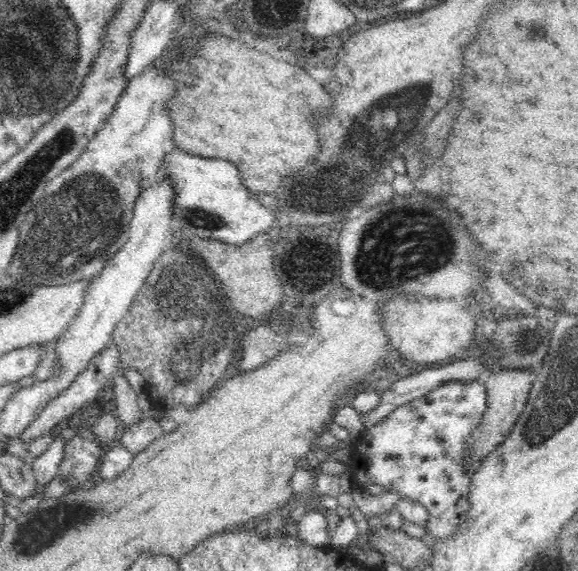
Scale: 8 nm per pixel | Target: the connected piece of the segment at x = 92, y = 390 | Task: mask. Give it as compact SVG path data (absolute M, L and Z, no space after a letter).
M113 341L105 350L102 349L101 354L94 356L93 360L90 360L89 366L86 366L86 369L81 374L78 374L78 377L69 385L69 388L59 393L60 397L56 397L54 401L50 401L44 407L44 411L40 413L39 417L19 438L28 446L36 438L48 435L60 421L72 416L76 411L86 407L88 403L100 398L100 389L112 383L116 371L121 366L120 352L118 352L118 347Z

